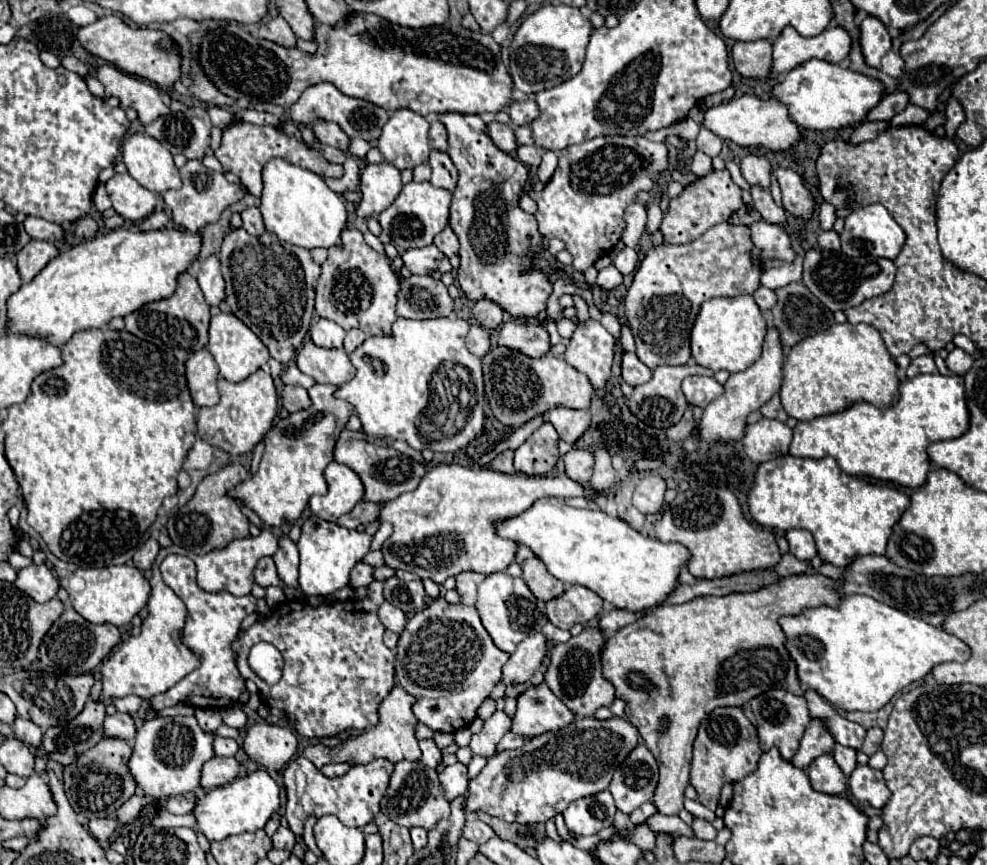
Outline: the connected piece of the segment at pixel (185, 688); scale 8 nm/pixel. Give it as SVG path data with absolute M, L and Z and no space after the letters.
M169 554L161 566L159 566L165 584L181 596L181 600L187 606L187 620L185 628L181 632L183 644L199 658L199 668L187 674L183 680L179 680L173 688L163 692L161 696L155 696L149 700L149 710L163 710L175 704L191 704L195 708L227 708L237 702L241 692L245 690L243 682L245 678L239 674L233 652L231 652L231 642L239 634L239 624L243 622L245 616L255 612L257 608L257 598L255 596L233 596L229 592L205 592L197 586L195 582L195 564L187 556L179 554Z

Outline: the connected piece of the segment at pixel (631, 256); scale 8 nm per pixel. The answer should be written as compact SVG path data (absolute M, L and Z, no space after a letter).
M625 248L625 250L619 252L619 254L611 252L609 258L613 260L613 264L617 266L617 270L619 270L623 276L625 276L625 274L631 274L631 272L637 268L637 262L639 262L639 256L637 256L637 252L635 252L633 248Z

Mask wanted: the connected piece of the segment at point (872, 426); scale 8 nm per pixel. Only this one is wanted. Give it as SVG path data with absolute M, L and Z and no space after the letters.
M919 374L899 384L899 400L879 410L869 402L855 402L849 408L819 416L811 422L799 422L793 428L791 456L825 458L833 456L837 464L855 478L875 478L895 482L903 488L919 488L929 474L929 458L925 454L929 438L925 426L933 426L935 440L957 438L969 428L969 410L965 406L963 378L943 374Z

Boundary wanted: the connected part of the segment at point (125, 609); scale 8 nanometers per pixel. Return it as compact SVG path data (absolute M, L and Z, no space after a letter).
M109 566L109 568L79 568L67 576L61 576L59 584L69 592L73 608L91 624L109 622L113 626L125 626L131 618L147 606L151 586L135 566Z

